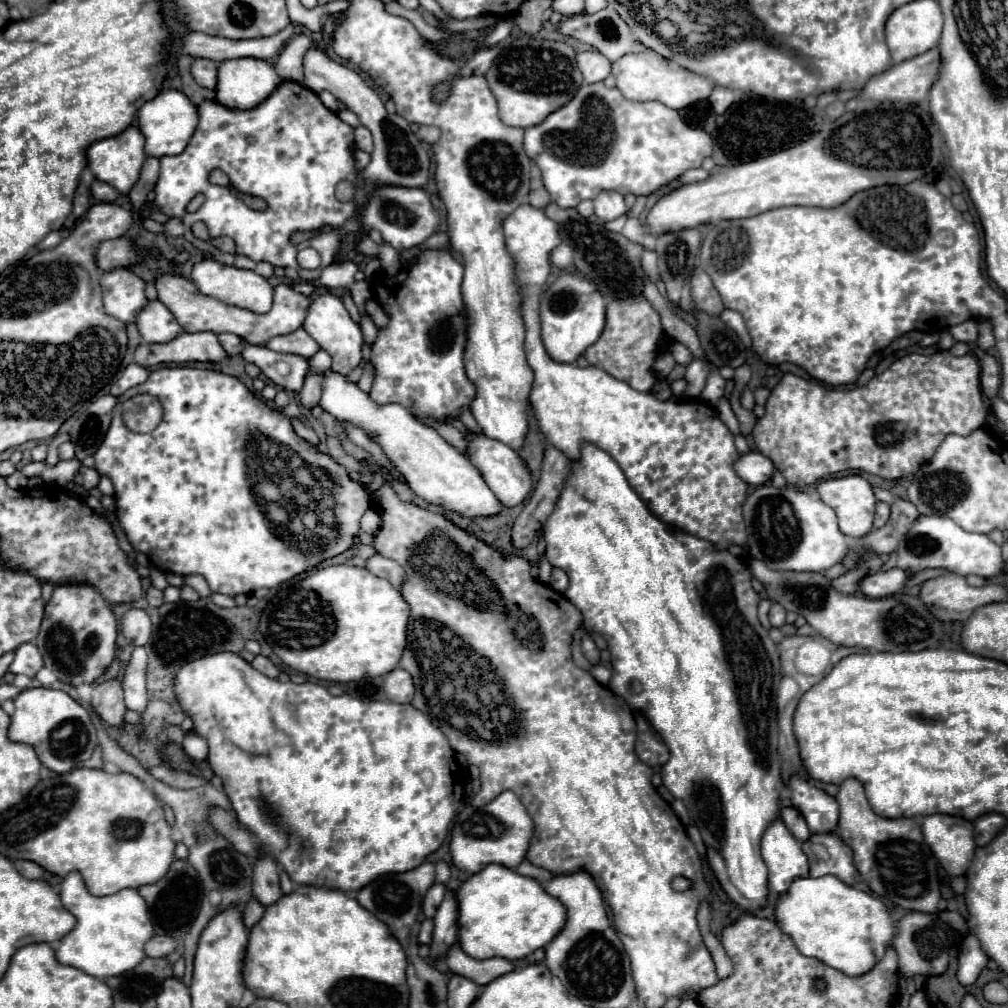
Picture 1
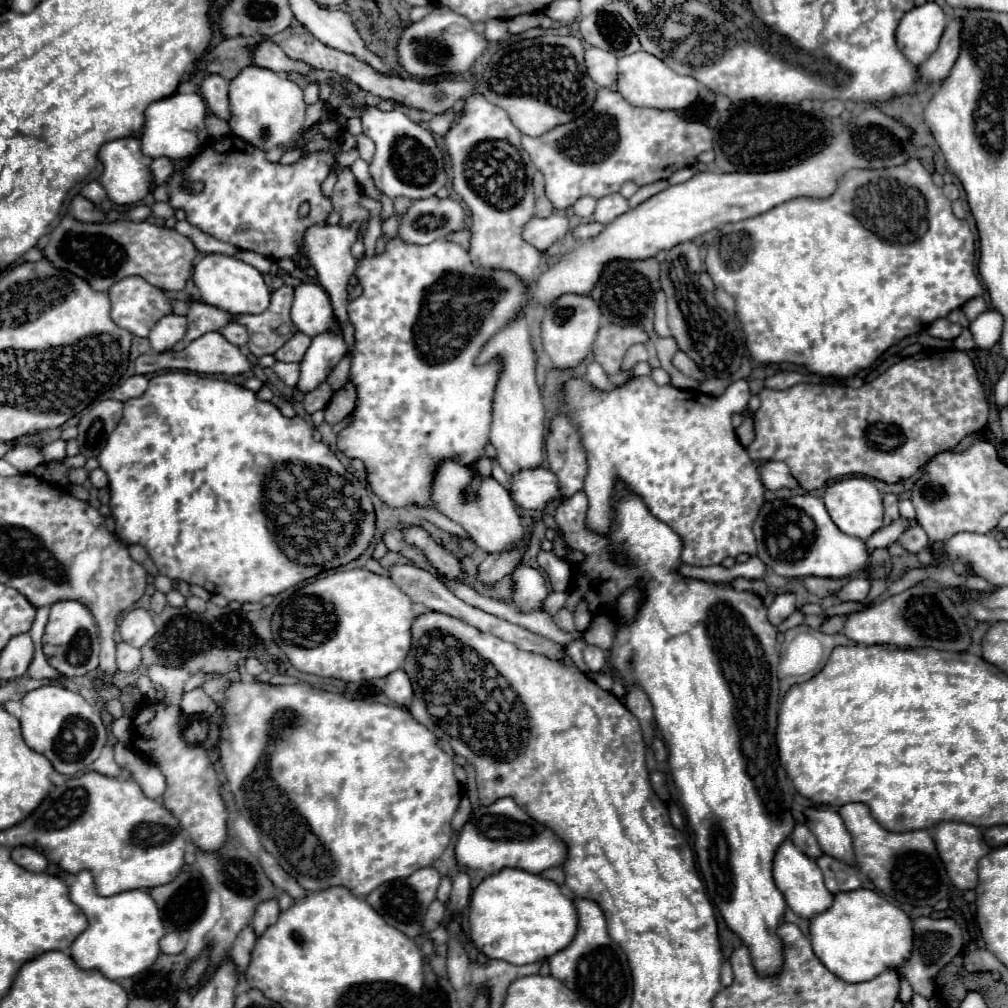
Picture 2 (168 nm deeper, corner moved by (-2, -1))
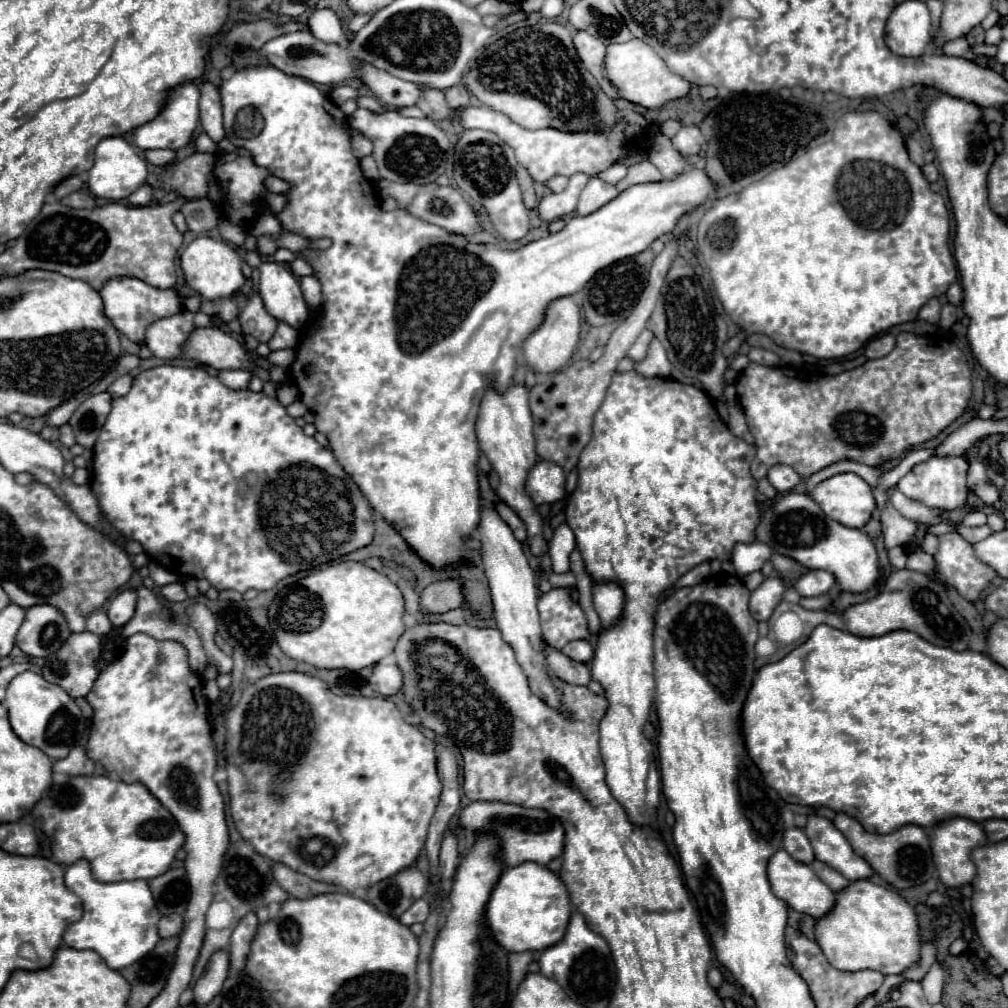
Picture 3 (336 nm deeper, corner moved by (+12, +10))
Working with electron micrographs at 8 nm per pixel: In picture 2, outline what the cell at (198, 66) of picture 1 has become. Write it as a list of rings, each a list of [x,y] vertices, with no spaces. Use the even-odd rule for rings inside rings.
[[[210,74],[208,78],[204,78],[200,92],[204,96],[204,100],[208,102],[210,112],[220,118],[220,120],[230,120],[230,102],[228,102],[228,80],[220,78],[218,74]]]

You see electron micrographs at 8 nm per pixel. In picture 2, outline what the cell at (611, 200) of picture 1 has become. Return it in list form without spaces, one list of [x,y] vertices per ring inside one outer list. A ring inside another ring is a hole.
[[[610,194],[598,200],[596,210],[594,210],[594,220],[600,224],[610,224],[614,218],[624,214],[628,210],[628,200],[620,194]]]

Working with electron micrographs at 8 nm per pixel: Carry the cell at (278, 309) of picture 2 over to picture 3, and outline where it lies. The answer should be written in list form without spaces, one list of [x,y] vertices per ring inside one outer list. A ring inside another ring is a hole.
[[[254,293],[248,299],[248,303],[242,309],[238,319],[240,319],[242,335],[252,335],[260,343],[266,343],[274,335],[276,325],[278,325],[278,321],[266,311],[262,297],[258,293]]]

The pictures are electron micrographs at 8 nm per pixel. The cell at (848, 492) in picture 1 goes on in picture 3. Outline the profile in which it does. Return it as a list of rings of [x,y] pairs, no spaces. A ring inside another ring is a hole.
[[[838,473],[820,481],[810,497],[830,519],[852,529],[862,529],[876,509],[872,487],[856,473]]]

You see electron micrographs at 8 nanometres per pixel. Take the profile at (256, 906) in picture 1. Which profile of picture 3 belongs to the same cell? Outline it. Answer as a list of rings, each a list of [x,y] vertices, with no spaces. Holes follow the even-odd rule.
[[[226,949],[216,951],[210,957],[210,963],[204,971],[204,975],[198,979],[196,987],[194,987],[194,1005],[206,1005],[210,1003],[210,999],[214,999],[214,995],[218,995],[218,991],[222,989],[222,983],[226,981],[230,973],[230,953]]]

